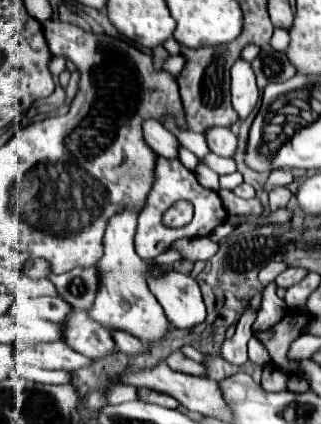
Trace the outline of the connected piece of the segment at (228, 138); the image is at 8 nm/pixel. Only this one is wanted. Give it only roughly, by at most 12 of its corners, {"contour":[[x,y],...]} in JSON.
{"contour":[[226,127],[204,133],[208,149],[220,157],[232,157],[236,135]]}

